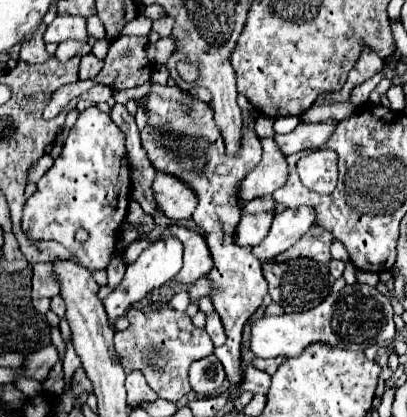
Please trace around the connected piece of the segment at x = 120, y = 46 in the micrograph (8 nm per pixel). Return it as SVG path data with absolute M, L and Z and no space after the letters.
M119 36L111 42L105 66L93 84L101 82L113 90L139 86L151 78L151 62L145 54L147 40L139 36Z

